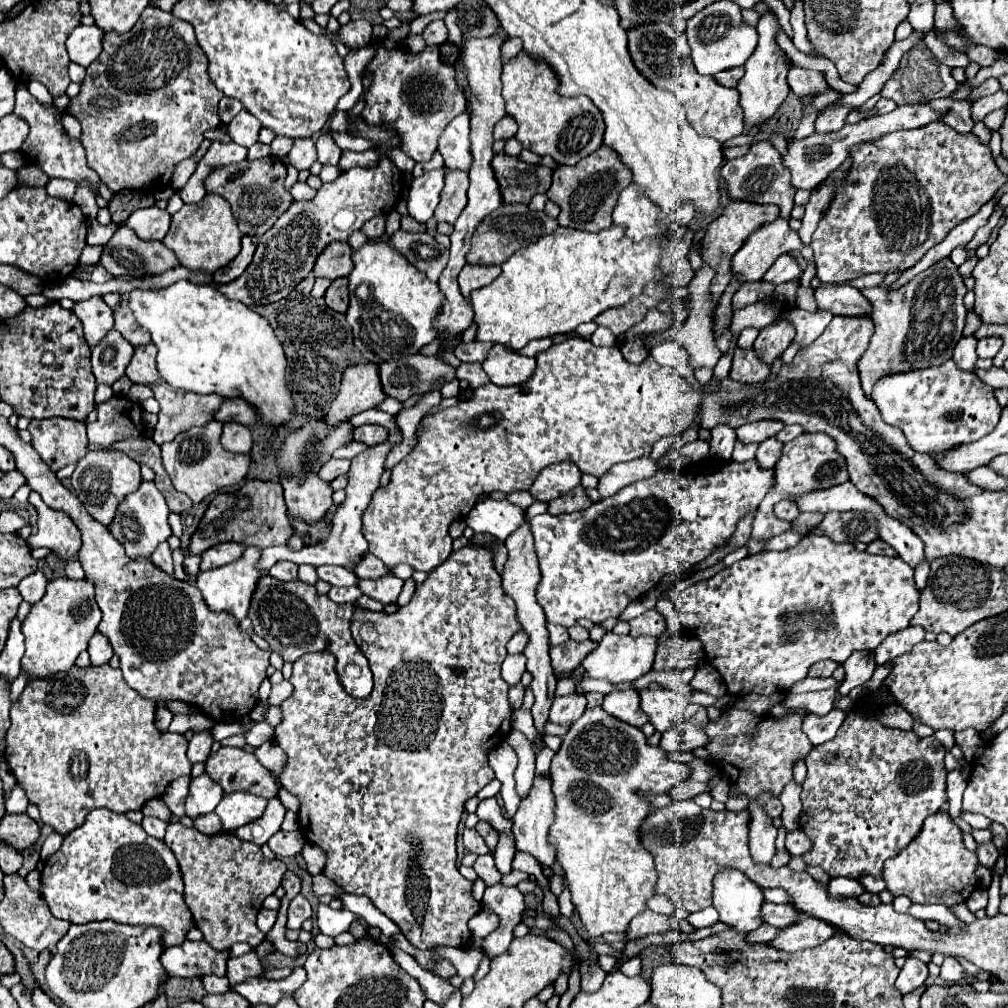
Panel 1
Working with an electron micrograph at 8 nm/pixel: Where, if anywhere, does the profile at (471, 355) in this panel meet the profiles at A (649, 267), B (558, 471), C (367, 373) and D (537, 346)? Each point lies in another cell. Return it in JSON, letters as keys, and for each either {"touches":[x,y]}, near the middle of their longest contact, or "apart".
{"A":{"touches":[484,341]},"B":"apart","C":"apart","D":"apart"}

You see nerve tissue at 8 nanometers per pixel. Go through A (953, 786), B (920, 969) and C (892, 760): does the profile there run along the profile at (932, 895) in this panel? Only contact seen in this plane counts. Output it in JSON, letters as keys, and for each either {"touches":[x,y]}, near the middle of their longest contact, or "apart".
{"A":{"touches":[948,813]},"B":"apart","C":{"touches":[910,841]}}

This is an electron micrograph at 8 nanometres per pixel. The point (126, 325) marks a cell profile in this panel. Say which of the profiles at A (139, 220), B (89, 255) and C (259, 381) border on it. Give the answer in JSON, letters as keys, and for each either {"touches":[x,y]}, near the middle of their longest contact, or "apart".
{"A":"apart","B":"apart","C":{"touches":[136,319]}}

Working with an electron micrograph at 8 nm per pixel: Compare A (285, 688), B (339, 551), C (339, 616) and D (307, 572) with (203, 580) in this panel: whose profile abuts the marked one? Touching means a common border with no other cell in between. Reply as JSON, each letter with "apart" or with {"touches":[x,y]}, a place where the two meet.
{"A":"apart","B":{"touches":[259,562]},"C":{"touches":[253,594]},"D":"apart"}

